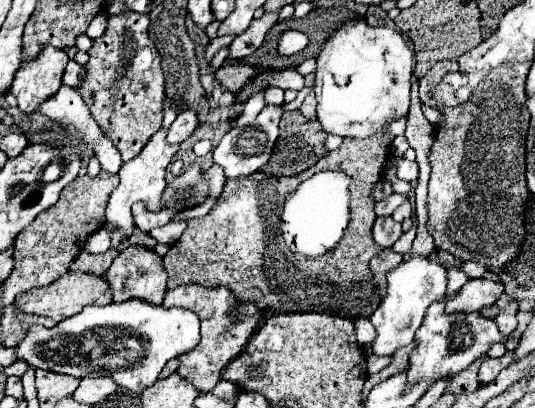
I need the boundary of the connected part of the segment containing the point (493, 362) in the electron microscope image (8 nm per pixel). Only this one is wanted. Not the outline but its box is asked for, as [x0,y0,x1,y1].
[478,351,514,385]

